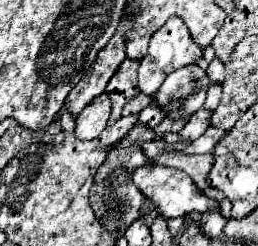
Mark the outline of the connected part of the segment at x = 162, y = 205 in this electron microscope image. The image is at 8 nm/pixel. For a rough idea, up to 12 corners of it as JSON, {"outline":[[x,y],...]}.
{"outline":[[146,163],[134,185],[166,219],[218,203],[180,169]]}

